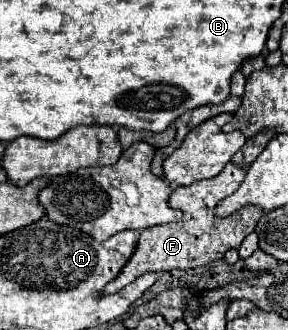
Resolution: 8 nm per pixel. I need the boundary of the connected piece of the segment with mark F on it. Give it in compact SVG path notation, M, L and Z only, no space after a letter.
M228 163L224 167L224 171L212 179L202 179L198 183L192 183L190 187L176 187L172 193L172 203L174 203L172 207L180 209L186 215L186 221L144 229L138 237L138 249L134 251L134 255L130 257L130 261L126 263L122 273L106 285L104 295L124 289L128 283L138 279L142 273L148 273L148 271L164 273L164 271L172 271L172 269L204 267L212 261L224 259L224 253L228 249L238 249L240 243L244 241L244 237L254 231L256 223L260 221L260 217L266 211L256 207L256 213L232 213L230 217L218 219L214 209L216 209L218 201L222 201L224 197L232 195L238 189L238 185L242 183L244 177L246 177L246 169L242 169L234 163Z

